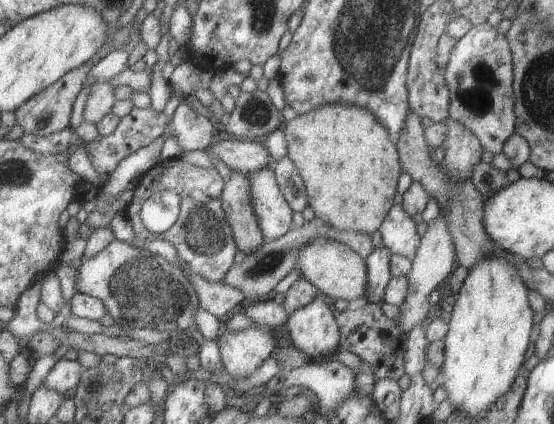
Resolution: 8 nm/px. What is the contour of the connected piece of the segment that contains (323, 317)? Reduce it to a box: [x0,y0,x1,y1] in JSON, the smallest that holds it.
[284,295,341,357]

